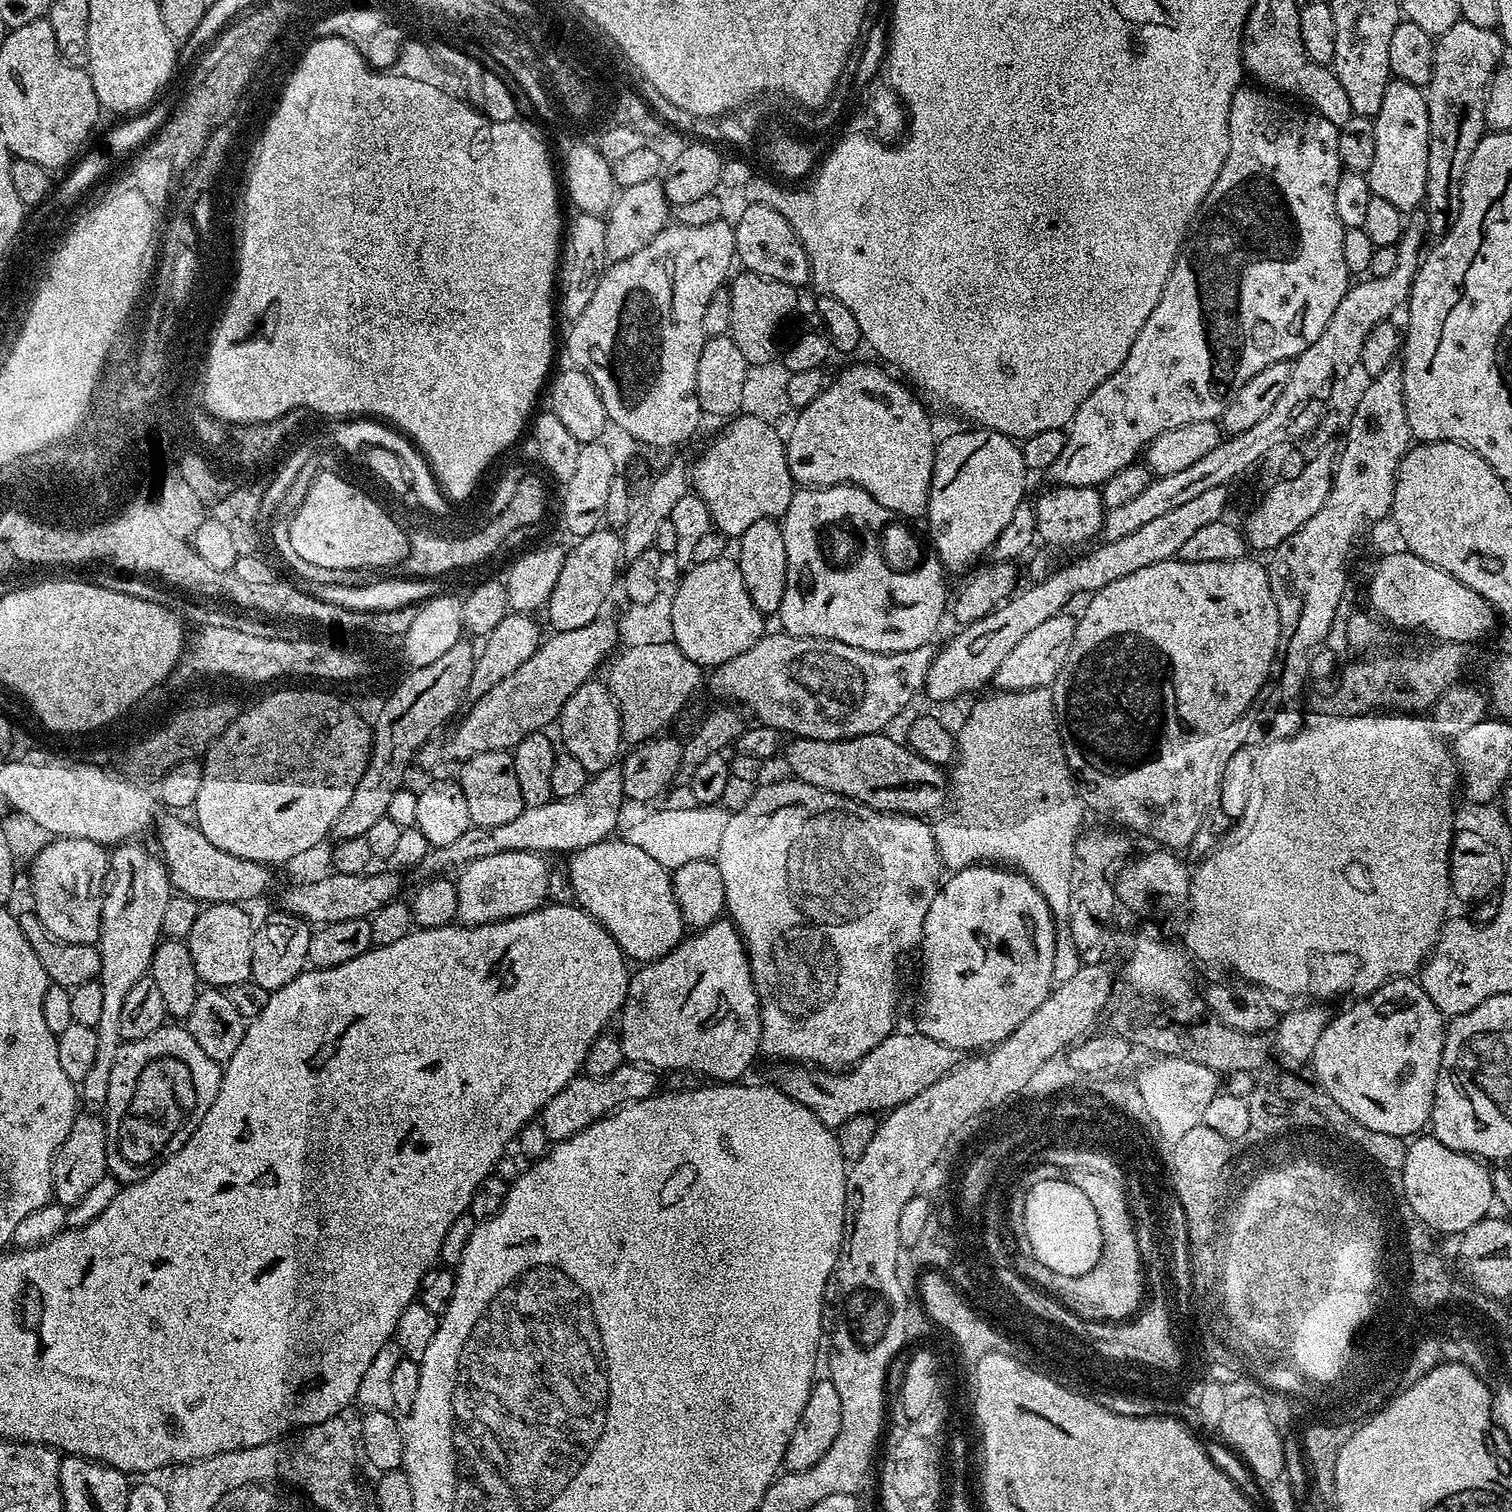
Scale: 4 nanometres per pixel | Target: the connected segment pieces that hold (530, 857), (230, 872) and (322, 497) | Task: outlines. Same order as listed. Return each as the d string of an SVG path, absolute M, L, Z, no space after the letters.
M503 852L490 858L475 860L473 864L463 865L461 876L455 877L458 890L458 910L456 920L465 926L474 924L493 924L499 920L509 920L522 914L530 914L549 899L548 870L549 861L538 852Z
M164 814L156 820L156 840L160 843L158 856L163 861L165 870L168 872L169 882L179 895L189 896L195 900L210 904L239 904L247 905L247 900L256 900L263 892L268 892L272 888L273 869L266 864L259 864L246 858L238 858L234 854L226 854L226 850L218 850L206 834L202 834L195 823L179 820L179 815Z
M324 476L324 480L312 481L312 496L306 497L302 511L296 516L296 528L287 528L289 545L294 548L305 561L314 562L327 569L353 569L354 567L390 567L399 565L408 555L409 533L395 524L393 513L384 515L384 511L376 508L376 504L368 504L360 492L352 492L348 484L340 480L332 480L332 476Z

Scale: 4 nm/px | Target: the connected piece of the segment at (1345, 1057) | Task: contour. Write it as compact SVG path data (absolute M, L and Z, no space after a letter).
M1412 978L1389 980L1378 991L1357 999L1355 1003L1341 1016L1333 1015L1329 1019L1326 1030L1322 1030L1322 1038L1318 1038L1318 1046L1314 1046L1310 1068L1316 1071L1319 1087L1362 1126L1382 1134L1415 1137L1423 1129L1420 1127L1423 1124L1425 1127L1432 1119L1446 1017L1434 1002L1430 1002L1419 982Z

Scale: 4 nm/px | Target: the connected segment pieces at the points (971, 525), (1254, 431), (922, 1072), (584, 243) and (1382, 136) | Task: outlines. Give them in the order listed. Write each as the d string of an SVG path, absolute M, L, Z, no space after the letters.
M976 426L971 430L973 432L956 432L953 436L948 436L945 440L943 437L939 441L928 491L926 536L932 551L949 573L970 567L983 552L985 555L991 549L998 534L1002 534L1010 518L1014 518L1014 510L1018 510L1018 506L1025 503L1024 487L1030 479L1028 468L1024 465L1021 445L1017 441L1010 436L1003 436L1001 432L992 432L989 428Z
M1409 223L1401 234L1400 241L1394 246L1398 254L1394 271L1386 274L1386 278L1372 278L1367 281L1369 284L1353 283L1349 287L1342 302L1338 302L1338 310L1330 314L1330 322L1326 322L1326 330L1322 330L1318 342L1311 344L1302 355L1291 361L1290 382L1286 382L1282 395L1279 396L1278 402L1274 402L1274 406L1270 406L1266 418L1250 426L1250 430L1221 439L1220 445L1210 450L1206 458L1198 458L1198 462L1186 466L1186 470L1178 470L1178 474L1155 477L1148 483L1146 490L1142 490L1142 494L1136 495L1131 502L1107 509L1104 513L1103 539L1114 542L1126 534L1131 534L1133 530L1146 526L1153 518L1183 506L1204 491L1214 490L1214 486L1231 485L1232 480L1238 479L1243 472L1250 471L1256 463L1259 465L1264 456L1274 450L1274 446L1300 442L1310 437L1318 426L1319 415L1304 416L1308 403L1319 396L1321 399L1322 393L1333 380L1346 374L1350 366L1360 362L1362 342L1366 342L1366 334L1370 334L1370 330L1374 330L1378 322L1389 319L1393 315L1391 312L1407 301L1426 248L1424 236L1426 237L1426 228L1423 223Z
M893 1030L870 1054L866 1054L847 1070L825 1070L815 1066L784 1066L778 1087L791 1100L798 1101L830 1129L838 1130L850 1118L861 1114L887 1113L900 1104L910 1102L914 1094L922 1094L926 1086L934 1086L946 1074L964 1063L963 1048L946 1046L926 1038L918 1030Z
M588 212L573 215L573 220L566 224L562 236L562 247L558 261L558 312L568 322L580 317L582 310L594 298L594 290L598 290L598 282L602 278L609 263L606 254L606 226L604 216L591 216Z
M1393 78L1388 81L1382 106L1373 119L1374 162L1366 173L1372 195L1390 202L1402 214L1409 214L1421 207L1426 194L1426 154L1430 118L1428 97L1410 82Z

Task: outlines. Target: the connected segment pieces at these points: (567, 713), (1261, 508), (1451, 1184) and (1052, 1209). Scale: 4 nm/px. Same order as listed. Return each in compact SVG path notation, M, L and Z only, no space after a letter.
M588 679L585 684L578 686L578 690L574 690L570 698L566 698L566 706L562 706L558 717L559 743L563 751L569 752L590 774L613 767L622 752L620 711L616 709L616 701L612 699L607 683L598 679Z
M1326 447L1316 458L1305 460L1304 469L1298 474L1298 478L1276 480L1273 488L1253 506L1252 513L1245 518L1244 524L1242 523L1244 539L1248 541L1249 549L1256 551L1257 548L1258 551L1264 552L1263 554L1271 553L1273 548L1286 542L1290 534L1306 526L1306 522L1310 522L1310 518L1314 518L1314 514L1322 510L1330 494L1335 469L1336 456L1331 447Z
M1431 1134L1417 1135L1408 1144L1406 1162L1398 1173L1404 1187L1403 1200L1412 1203L1421 1222L1436 1233L1443 1234L1454 1228L1462 1234L1493 1211L1494 1193L1489 1165L1477 1157L1450 1150L1450 1146L1438 1142Z
M1065 1178L1038 1182L1025 1198L1024 1236L1032 1247L1031 1255L1054 1274L1086 1274L1102 1254L1102 1230L1094 1206L1081 1190Z

